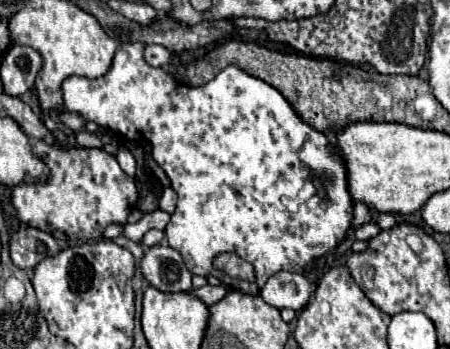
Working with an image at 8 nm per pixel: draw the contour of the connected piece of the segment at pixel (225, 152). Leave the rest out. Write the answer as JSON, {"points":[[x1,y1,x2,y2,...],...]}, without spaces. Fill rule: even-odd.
{"points":[[125,42,119,46,119,50,115,52,115,58,113,58,113,64,109,68,109,72,101,78,95,78,95,80,89,80,89,78,81,78,81,76,69,76,63,80,61,84,61,90,63,90,63,110,65,112,71,112,71,114,79,114,85,122,97,122,99,126,103,128,111,128,111,130,117,130,121,134,127,134,129,132,129,138,135,140,137,134,141,134,143,138,147,138,151,142,153,159,165,170,165,174,169,176,171,180,171,186,173,190,177,192,179,200,177,200,177,208,165,228,165,236,167,236,167,244,171,248,175,248,187,268,193,272,193,274,199,274,199,276,217,276,225,286,233,288,233,290,241,290,245,294,259,294,259,290,263,288,265,280,281,270,289,270,289,272,303,272,303,266,309,264,313,258,319,258,323,256,325,252,333,250,337,244,343,242,345,238,345,232,349,230,351,226,351,220,353,220,353,200,349,196,349,190,347,190,347,172,345,172,345,164,339,156,339,152,333,148,331,144,331,136,323,134,323,132,317,132,315,128,311,128,309,124,305,124,295,112,293,108,287,104,287,100,281,96,281,92,277,92,273,86,265,84,263,80,259,78,253,78,249,74,245,74,243,70,239,70,237,66,227,66,225,70,221,70,211,82,203,86,183,86,177,82,173,82,173,78,163,72,161,68,153,68,145,62,143,58,143,50,145,50,145,44,137,44,137,42],[225,252,235,252,237,256,241,256,243,260,247,260,253,268,255,268,255,282,245,282,245,280,235,280,231,276,227,276,225,272,217,270,215,268,215,258,219,254,225,254]]}

